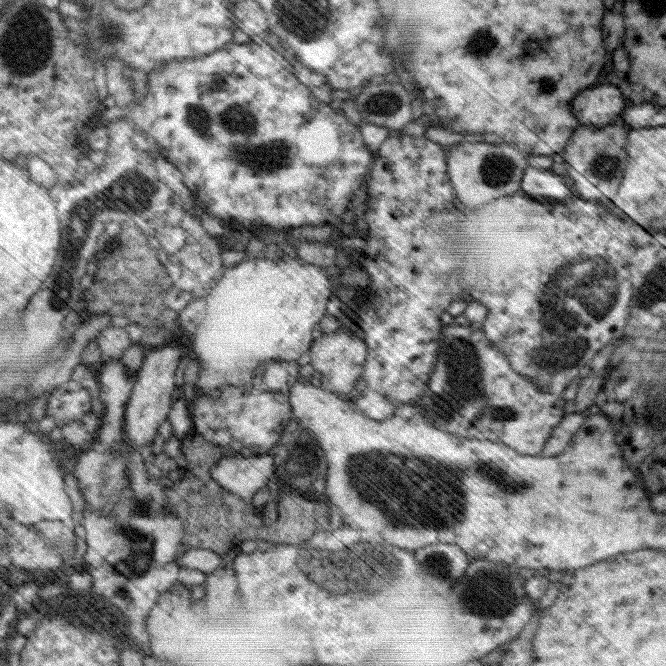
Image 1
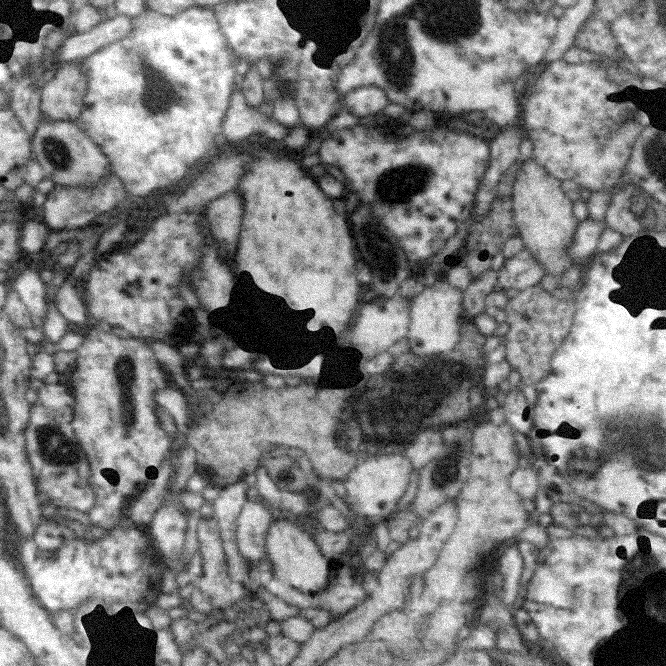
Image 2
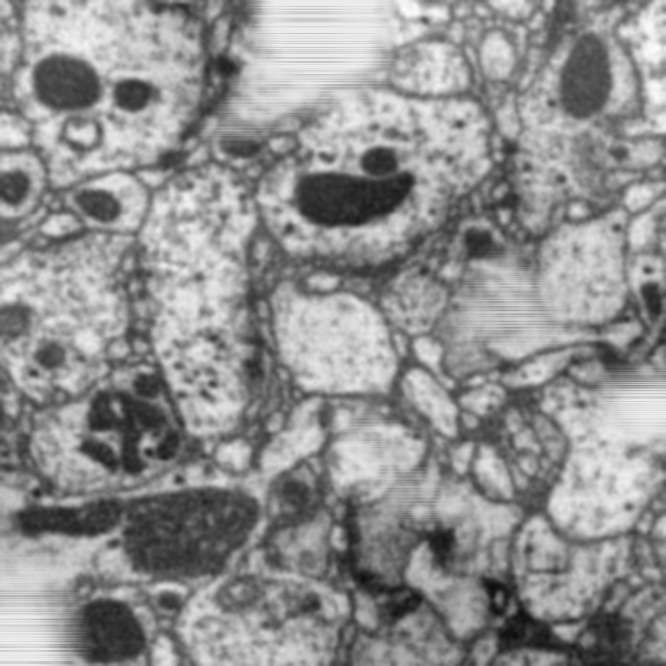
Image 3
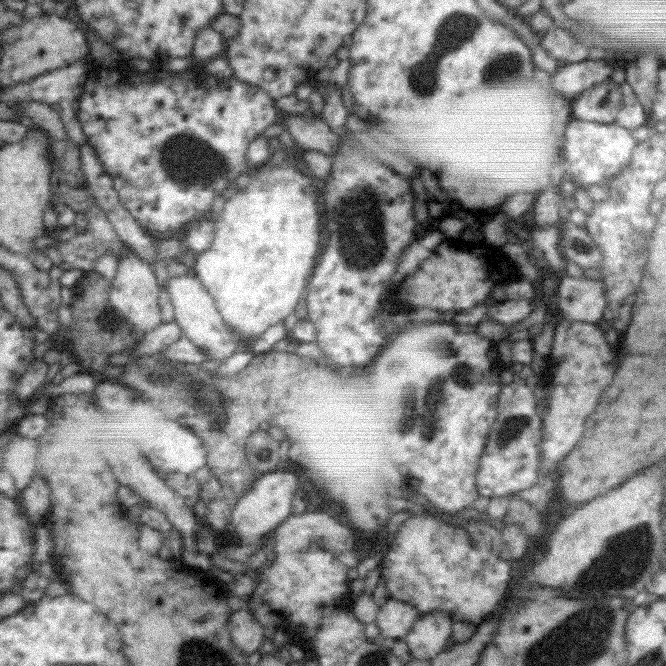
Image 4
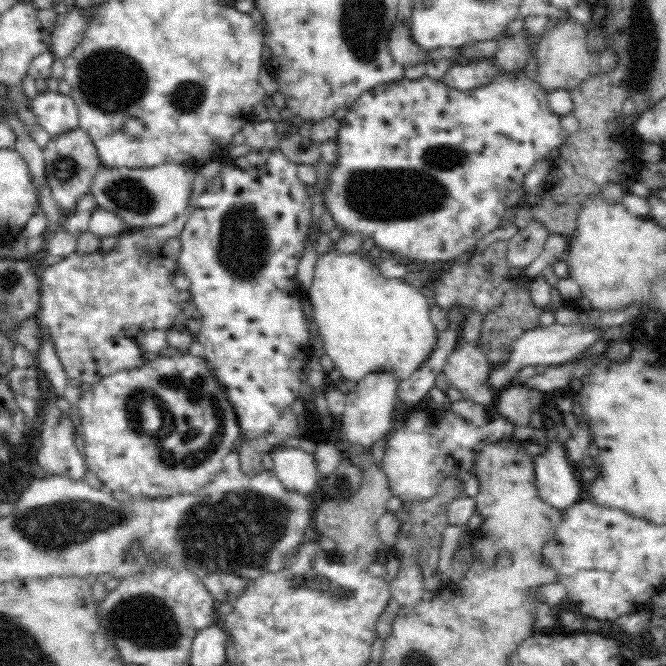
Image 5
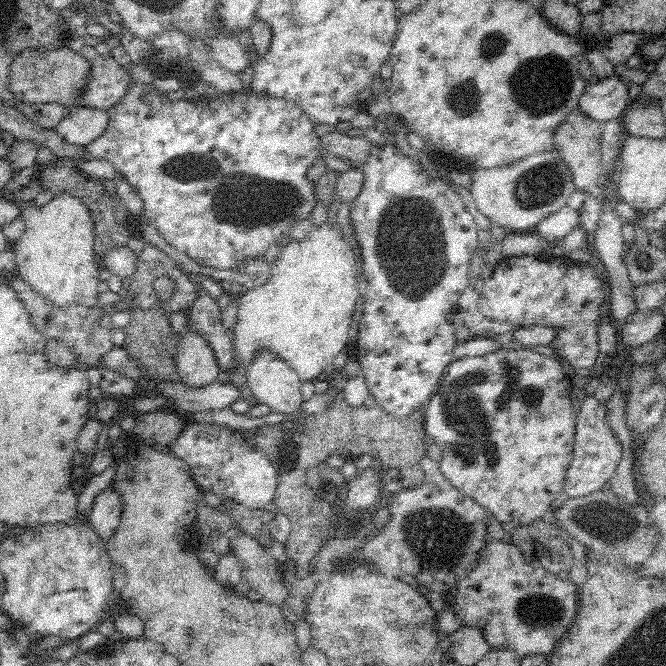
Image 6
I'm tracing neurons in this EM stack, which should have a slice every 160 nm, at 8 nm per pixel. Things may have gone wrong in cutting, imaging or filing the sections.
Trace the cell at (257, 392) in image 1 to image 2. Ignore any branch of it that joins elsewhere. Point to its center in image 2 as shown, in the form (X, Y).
(373, 489)

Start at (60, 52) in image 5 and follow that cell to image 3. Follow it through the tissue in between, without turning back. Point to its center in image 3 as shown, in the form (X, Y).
(7, 49)

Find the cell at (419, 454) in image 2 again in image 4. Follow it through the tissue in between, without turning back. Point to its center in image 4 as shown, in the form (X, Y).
(110, 397)

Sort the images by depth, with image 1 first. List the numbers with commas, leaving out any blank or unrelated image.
1, 3, 5, 6, 4, 2

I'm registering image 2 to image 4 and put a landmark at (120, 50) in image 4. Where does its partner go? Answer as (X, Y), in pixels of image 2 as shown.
(467, 93)

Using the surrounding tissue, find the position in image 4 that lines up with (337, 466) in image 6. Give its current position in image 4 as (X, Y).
(271, 438)

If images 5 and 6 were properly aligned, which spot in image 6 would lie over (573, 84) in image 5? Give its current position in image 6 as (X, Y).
(76, 102)

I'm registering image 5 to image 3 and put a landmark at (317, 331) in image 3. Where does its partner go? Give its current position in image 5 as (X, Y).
(368, 327)

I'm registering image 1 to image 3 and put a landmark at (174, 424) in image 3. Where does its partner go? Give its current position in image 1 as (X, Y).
(430, 385)

